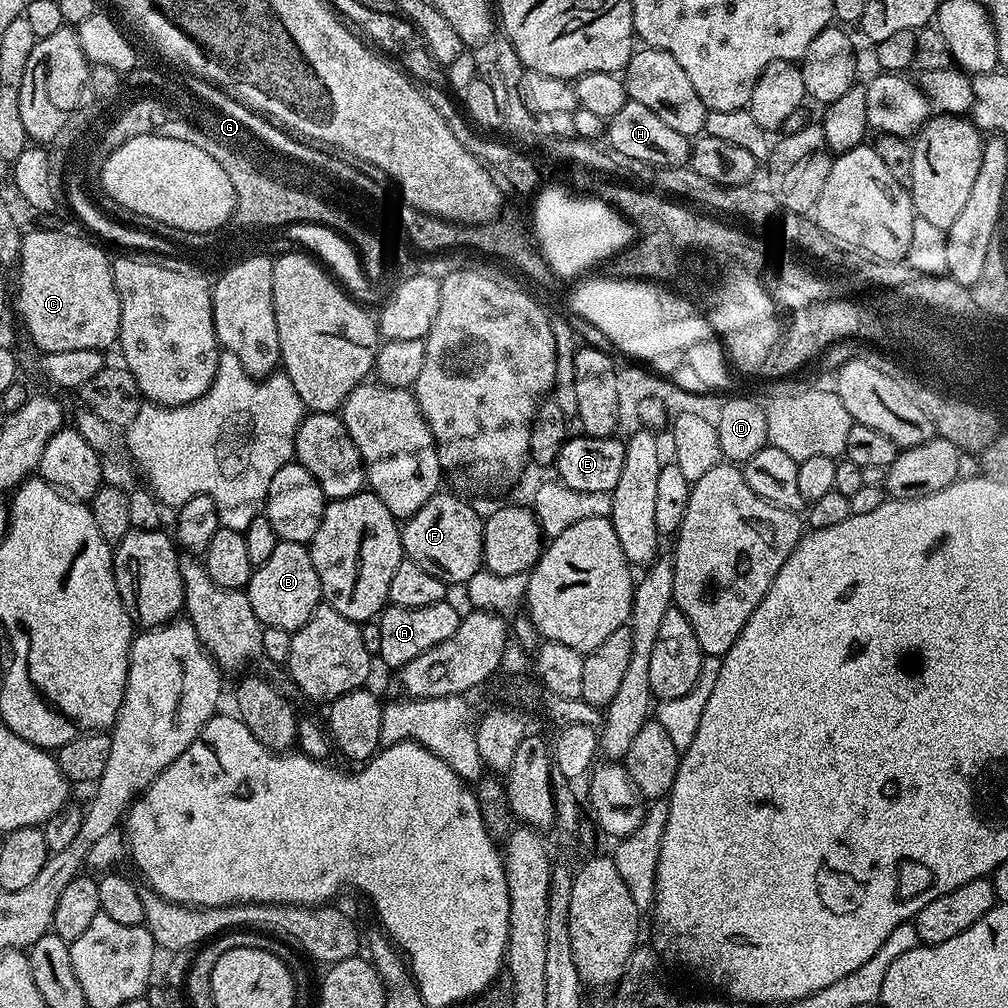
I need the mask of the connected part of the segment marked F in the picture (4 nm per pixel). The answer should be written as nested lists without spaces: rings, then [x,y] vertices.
[[[441,490],[433,494],[426,506],[403,521],[400,541],[407,559],[414,561],[422,570],[434,574],[445,584],[466,584],[484,563],[482,538],[484,537],[484,516],[476,513],[472,504],[459,500],[452,492]]]

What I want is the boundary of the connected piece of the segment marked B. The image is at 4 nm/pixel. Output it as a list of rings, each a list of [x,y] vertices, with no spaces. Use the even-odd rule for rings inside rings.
[[[277,539],[270,558],[253,567],[246,591],[264,628],[297,632],[322,604],[318,570],[314,570],[309,545]]]

